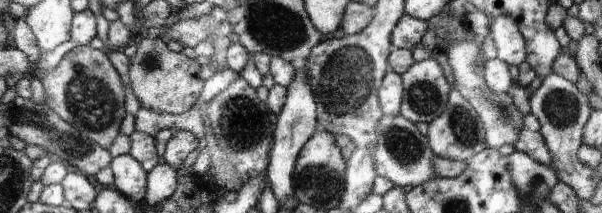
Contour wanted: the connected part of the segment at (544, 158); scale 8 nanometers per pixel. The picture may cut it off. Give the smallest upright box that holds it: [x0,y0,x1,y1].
[513,112,555,170]

